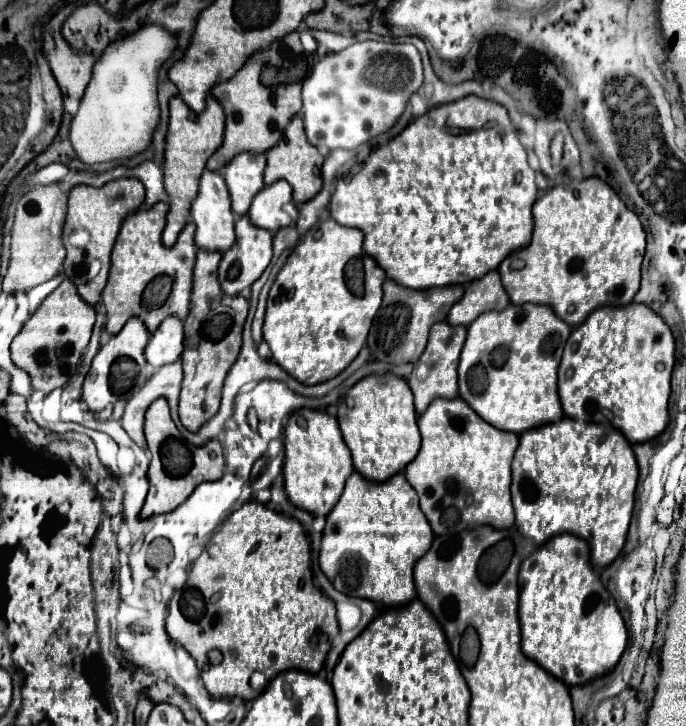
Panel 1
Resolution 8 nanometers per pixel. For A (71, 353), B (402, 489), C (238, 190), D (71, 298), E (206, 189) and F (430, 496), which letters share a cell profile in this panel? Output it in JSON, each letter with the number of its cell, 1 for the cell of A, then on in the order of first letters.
{"A":1,"B":2,"C":3,"D":1,"E":4,"F":5}

